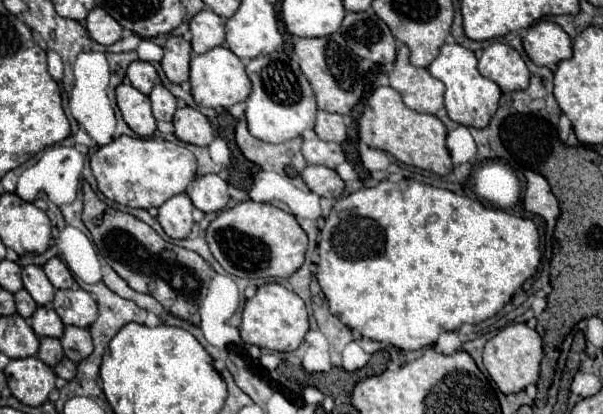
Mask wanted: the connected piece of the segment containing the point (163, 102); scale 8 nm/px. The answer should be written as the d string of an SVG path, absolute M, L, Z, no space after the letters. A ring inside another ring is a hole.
M157 84L153 88L153 92L149 94L149 98L151 98L151 106L153 106L153 116L157 120L171 120L173 118L175 110L177 110L177 100L163 84Z

